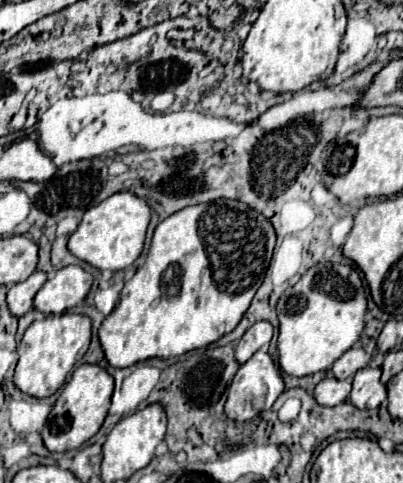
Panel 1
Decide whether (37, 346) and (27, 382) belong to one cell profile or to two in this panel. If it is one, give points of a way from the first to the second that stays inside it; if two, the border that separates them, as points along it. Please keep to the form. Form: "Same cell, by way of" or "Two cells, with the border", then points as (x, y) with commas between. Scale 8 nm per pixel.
Same cell, by way of (26, 364)

